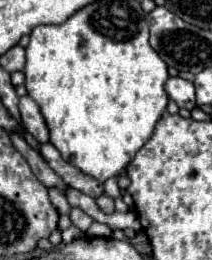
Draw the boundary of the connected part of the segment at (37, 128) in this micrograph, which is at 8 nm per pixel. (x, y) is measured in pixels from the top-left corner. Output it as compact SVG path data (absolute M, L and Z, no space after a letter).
M21 96L19 98L19 114L21 114L21 122L27 128L29 134L33 134L33 138L37 142L49 142L49 130L47 124L39 112L39 106L35 100L31 100L29 96Z

